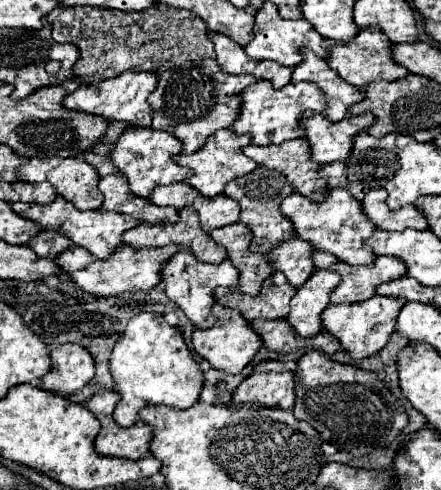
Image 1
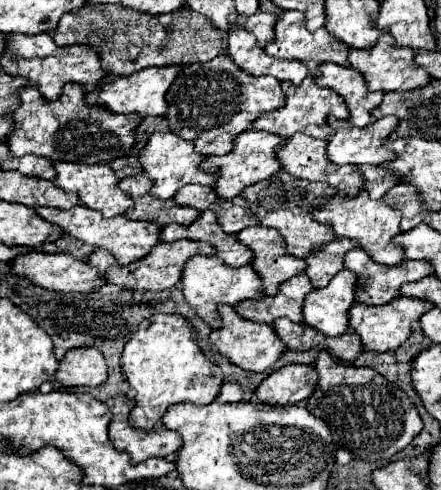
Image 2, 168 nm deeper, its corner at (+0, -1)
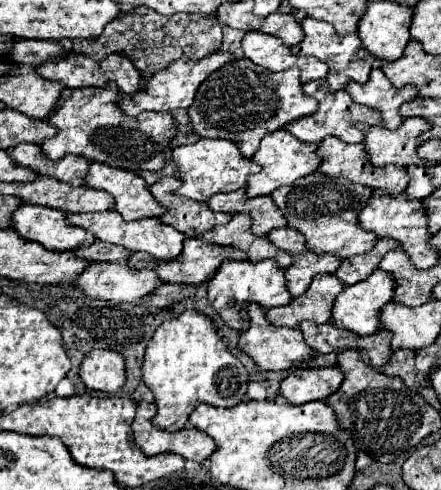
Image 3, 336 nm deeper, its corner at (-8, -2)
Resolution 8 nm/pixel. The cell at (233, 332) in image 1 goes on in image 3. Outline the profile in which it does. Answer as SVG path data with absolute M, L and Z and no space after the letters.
M252 303L248 307L248 315L250 315L250 329L240 333L240 349L244 353L248 353L260 369L264 369L264 371L284 371L284 369L292 369L300 361L310 361L310 359L316 357L314 349L310 349L308 343L304 341L304 335L302 335L300 329L276 327L276 325L268 323L266 309L256 305L256 303Z

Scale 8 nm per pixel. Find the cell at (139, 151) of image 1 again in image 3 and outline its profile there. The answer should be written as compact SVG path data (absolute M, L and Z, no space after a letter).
M200 139L192 145L180 145L172 151L172 161L180 167L182 179L182 187L176 191L176 195L194 201L208 201L216 193L230 193L240 187L246 187L248 175L260 171L260 165L244 157L236 143L228 139Z

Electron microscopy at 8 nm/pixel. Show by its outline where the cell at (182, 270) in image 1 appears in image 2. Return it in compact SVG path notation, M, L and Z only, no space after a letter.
M196 256L190 258L184 264L182 270L182 294L184 300L188 302L190 308L196 310L196 314L210 326L210 328L220 328L220 318L218 318L218 306L220 304L238 304L246 298L262 298L262 284L258 274L252 270L250 264L242 266L242 268L230 268L226 266L220 258L216 256Z

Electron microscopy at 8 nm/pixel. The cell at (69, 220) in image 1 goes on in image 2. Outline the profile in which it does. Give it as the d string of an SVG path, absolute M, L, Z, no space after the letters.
M82 204L72 206L70 210L60 210L60 208L36 208L36 214L40 214L40 218L44 218L50 224L60 226L66 234L92 244L96 248L104 248L108 250L120 264L130 264L136 258L142 258L150 252L150 248L154 244L160 242L160 226L154 222L142 222L142 220L128 220L126 216L116 216L116 218L102 218L102 214L98 210L86 208Z

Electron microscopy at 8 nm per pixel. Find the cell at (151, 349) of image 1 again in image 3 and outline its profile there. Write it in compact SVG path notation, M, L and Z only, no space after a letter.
M184 311L156 329L146 347L142 379L156 395L158 415L152 423L162 431L180 431L188 425L190 413L200 403L236 407L246 395L248 371L218 337L212 319L198 311Z

